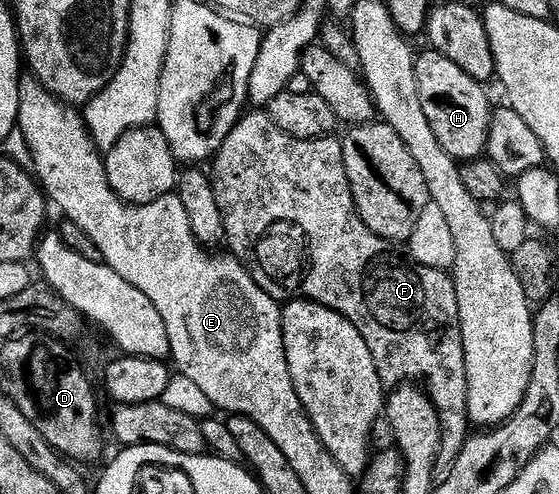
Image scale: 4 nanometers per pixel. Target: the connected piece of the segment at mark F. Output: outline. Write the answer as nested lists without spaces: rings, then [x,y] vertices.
[[[249,112],[234,124],[225,142],[218,145],[211,161],[215,203],[219,203],[219,211],[223,215],[228,252],[249,269],[251,263],[243,258],[255,249],[263,229],[275,229],[277,225],[295,229],[295,235],[291,237],[301,239],[299,265],[295,273],[297,279],[289,283],[289,287],[283,287],[283,303],[304,299],[343,315],[357,328],[359,335],[363,335],[367,347],[371,347],[371,359],[375,359],[382,385],[396,387],[420,383],[423,386],[441,421],[441,450],[437,456],[437,469],[449,470],[471,436],[467,411],[467,363],[463,355],[459,303],[452,276],[446,270],[423,267],[404,256],[401,258],[393,250],[396,249],[394,242],[375,236],[367,228],[357,213],[357,204],[353,201],[345,174],[343,147],[336,136],[300,141],[281,133],[268,112]]]

